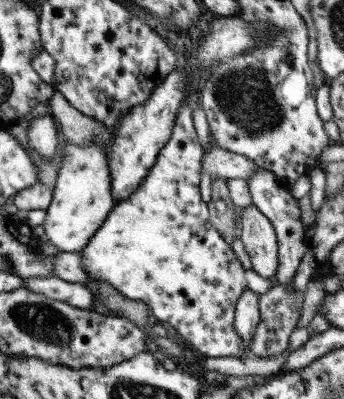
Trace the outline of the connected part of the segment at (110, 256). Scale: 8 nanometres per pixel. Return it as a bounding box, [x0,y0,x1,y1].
[79,97,245,358]

